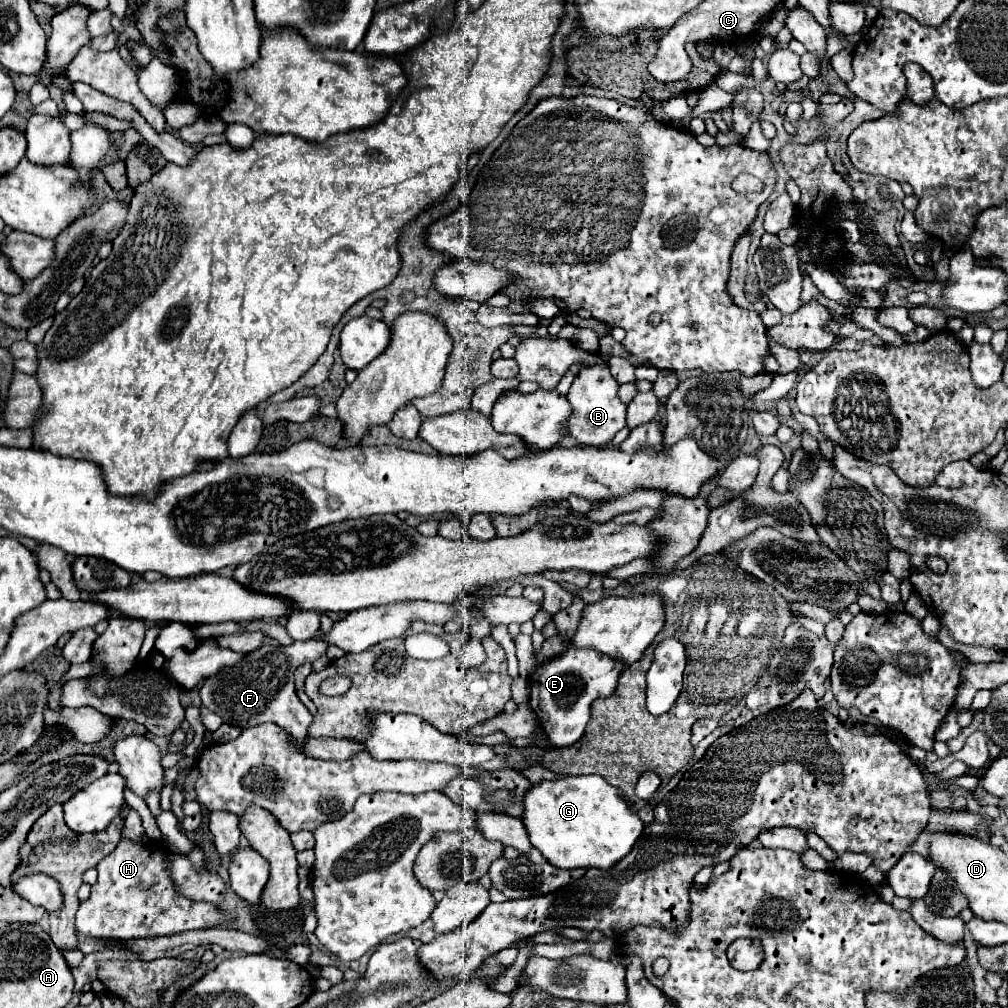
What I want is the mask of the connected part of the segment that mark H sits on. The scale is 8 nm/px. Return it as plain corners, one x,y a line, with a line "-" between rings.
121,839
113,853
109,853
101,863
97,863
99,879
91,887
91,895
87,901
83,901
77,909
77,921
75,929
77,933
83,933
87,937
95,939
115,939
115,941
129,941
129,939
147,939
147,937
161,937
161,935
175,935
189,929
207,929
223,923
225,919
233,917
227,913
221,913
211,903
195,903
175,893
173,883
169,879
169,871
165,865
165,857
169,855
165,843
149,843
147,847
135,845
127,839

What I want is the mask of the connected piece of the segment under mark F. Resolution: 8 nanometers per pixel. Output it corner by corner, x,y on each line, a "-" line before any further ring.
295,641
287,647
283,645
263,645
261,649
247,653
241,665
233,665
233,669
225,669
225,673
217,673
217,677
209,677
199,689
201,701
207,709
221,715
225,723
239,725
241,729
259,725
259,723
277,723
285,731
289,731
297,741
305,743
309,739
307,729
313,721
313,715
305,709
305,705
295,695
293,673
299,665
317,661
327,651
325,641

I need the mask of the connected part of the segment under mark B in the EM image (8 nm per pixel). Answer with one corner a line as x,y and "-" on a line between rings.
593,365
593,369
579,371
579,375
575,377
567,393
567,399
573,407
573,413
569,415
567,425
569,425
569,433
577,439
577,443
601,447
607,441
611,441
619,429
625,427
625,405
621,403
617,389
619,389
619,383
613,379
607,365
605,369
601,369
601,365

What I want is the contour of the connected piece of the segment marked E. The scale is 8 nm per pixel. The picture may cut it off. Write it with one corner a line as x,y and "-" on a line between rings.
569,647
563,655
545,661
531,673
529,705
555,747
569,747
583,737
591,715
591,703
601,695
611,695
615,691
621,671
623,665
617,665
617,661
611,661
595,649

